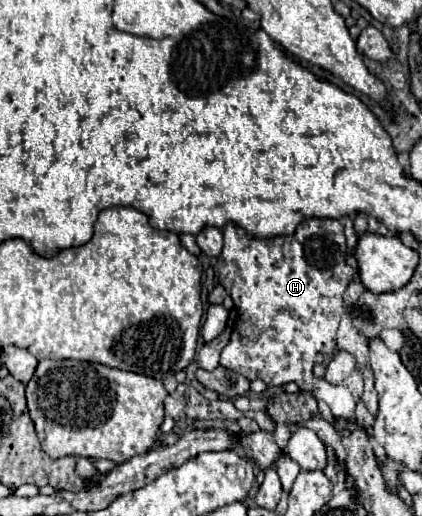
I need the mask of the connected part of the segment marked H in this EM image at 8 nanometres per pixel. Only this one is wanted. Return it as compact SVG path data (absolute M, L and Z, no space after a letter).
M308 218L292 236L276 236L266 240L248 238L242 228L228 224L224 228L224 250L218 257L215 270L219 283L232 296L238 310L236 328L220 354L220 366L234 370L248 380L260 378L266 386L296 382L300 390L312 392L316 400L324 400L334 418L356 422L356 400L352 392L328 392L328 384L312 374L312 366L320 364L320 354L328 360L334 358L336 328L346 312L342 296L354 278L354 268L346 264L346 238L342 224L330 218Z

